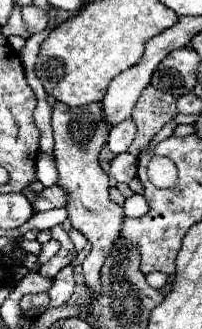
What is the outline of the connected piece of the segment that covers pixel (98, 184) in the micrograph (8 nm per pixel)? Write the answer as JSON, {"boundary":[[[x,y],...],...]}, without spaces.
{"boundary":[[[57,103],[53,107],[53,135],[55,135],[55,159],[59,169],[59,187],[67,193],[65,209],[69,213],[71,225],[81,231],[93,245],[91,253],[83,261],[83,275],[93,294],[101,293],[99,271],[105,257],[111,251],[123,225],[123,207],[109,199],[109,175],[99,167],[99,153],[107,145],[107,133],[111,127],[103,121],[103,109],[99,103],[69,107]]]}

